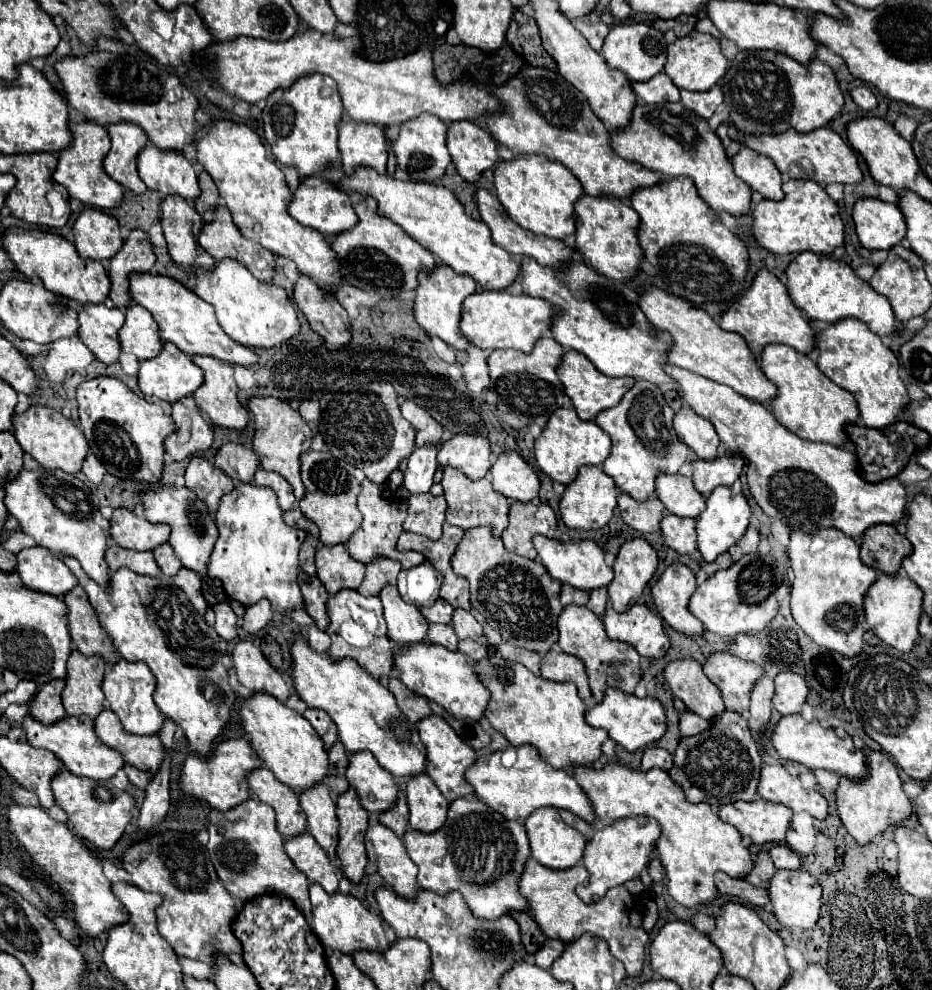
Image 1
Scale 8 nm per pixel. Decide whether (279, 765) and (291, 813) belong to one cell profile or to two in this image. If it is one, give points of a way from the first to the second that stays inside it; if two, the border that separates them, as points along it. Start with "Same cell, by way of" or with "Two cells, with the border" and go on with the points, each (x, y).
Two cells, with the border (263, 766), (266, 766), (278, 781), (281, 781), (284, 785), (297, 792)

